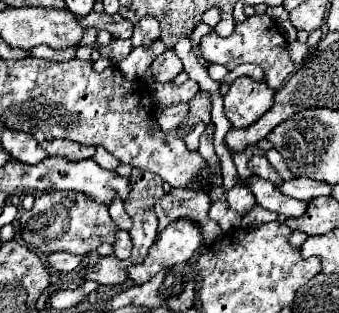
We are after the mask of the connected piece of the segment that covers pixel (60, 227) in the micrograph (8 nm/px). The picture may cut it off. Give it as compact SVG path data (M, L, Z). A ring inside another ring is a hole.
M48 192L36 198L32 210L24 210L20 218L22 240L28 248L50 254L50 252L70 252L70 254L88 254L94 252L102 242L112 244L118 232L118 226L112 222L106 204L96 204L84 194L78 192Z

